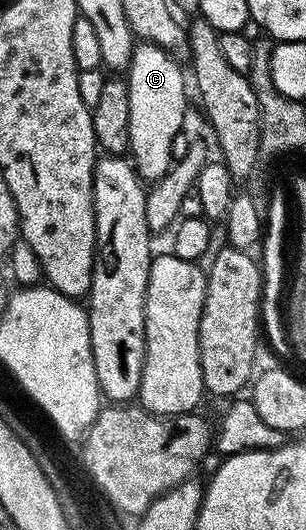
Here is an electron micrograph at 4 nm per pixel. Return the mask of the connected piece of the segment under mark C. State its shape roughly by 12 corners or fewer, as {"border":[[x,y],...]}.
{"border":[[134,45],[129,154],[152,184],[173,165],[187,74],[168,50]]}

